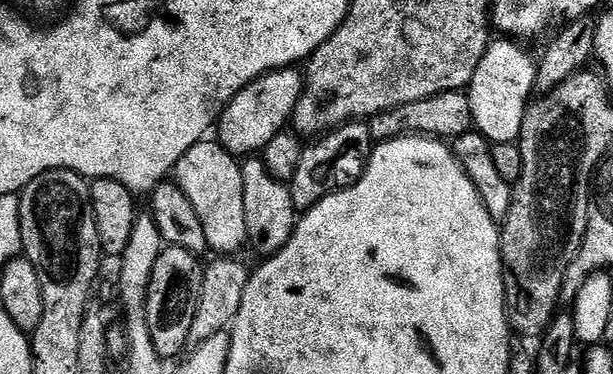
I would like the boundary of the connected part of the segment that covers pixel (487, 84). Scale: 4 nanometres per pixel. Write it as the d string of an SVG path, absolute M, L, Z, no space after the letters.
M491 41L477 61L475 74L468 82L466 95L472 114L473 127L480 132L489 143L515 143L524 127L524 115L535 89L537 63L526 54L515 41Z

